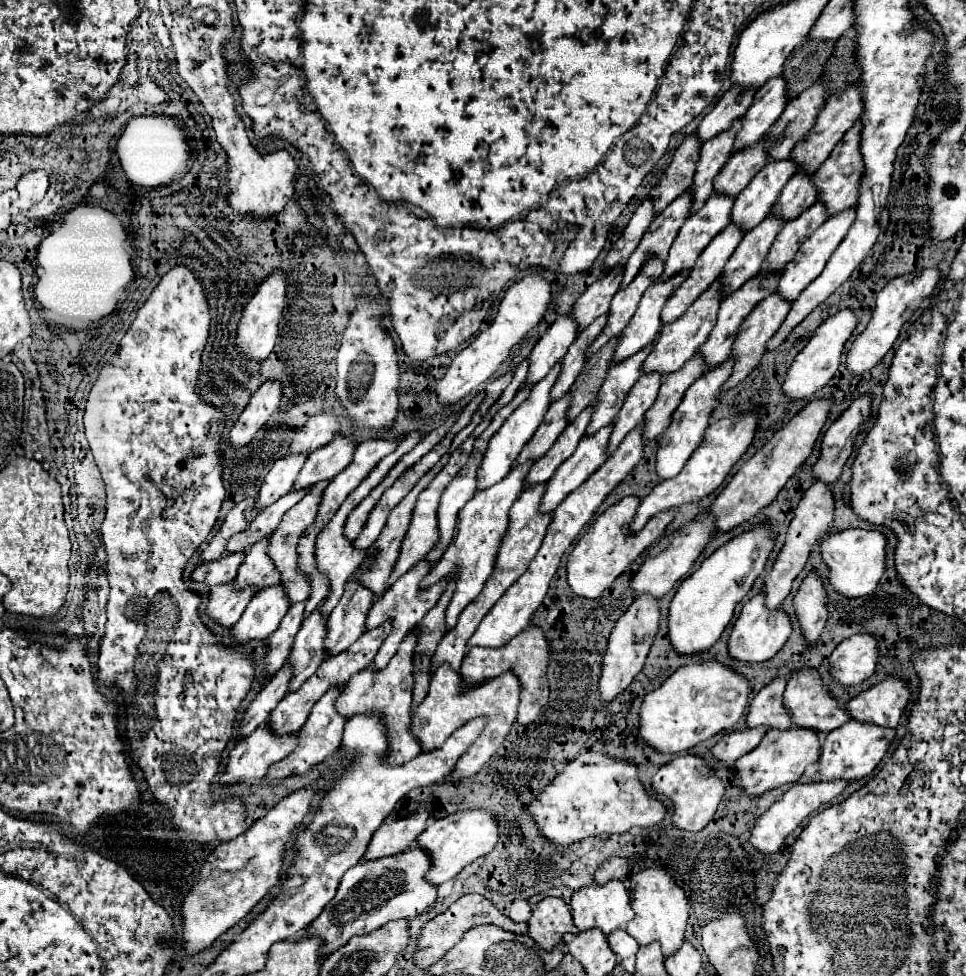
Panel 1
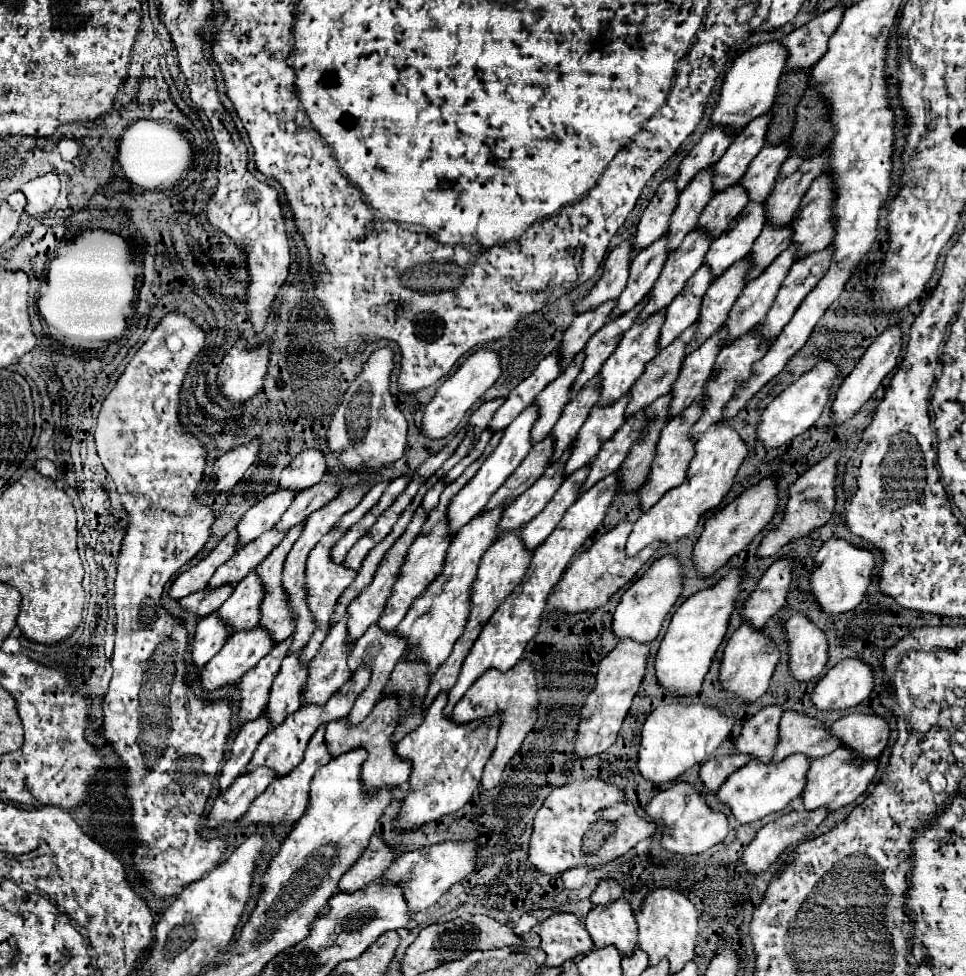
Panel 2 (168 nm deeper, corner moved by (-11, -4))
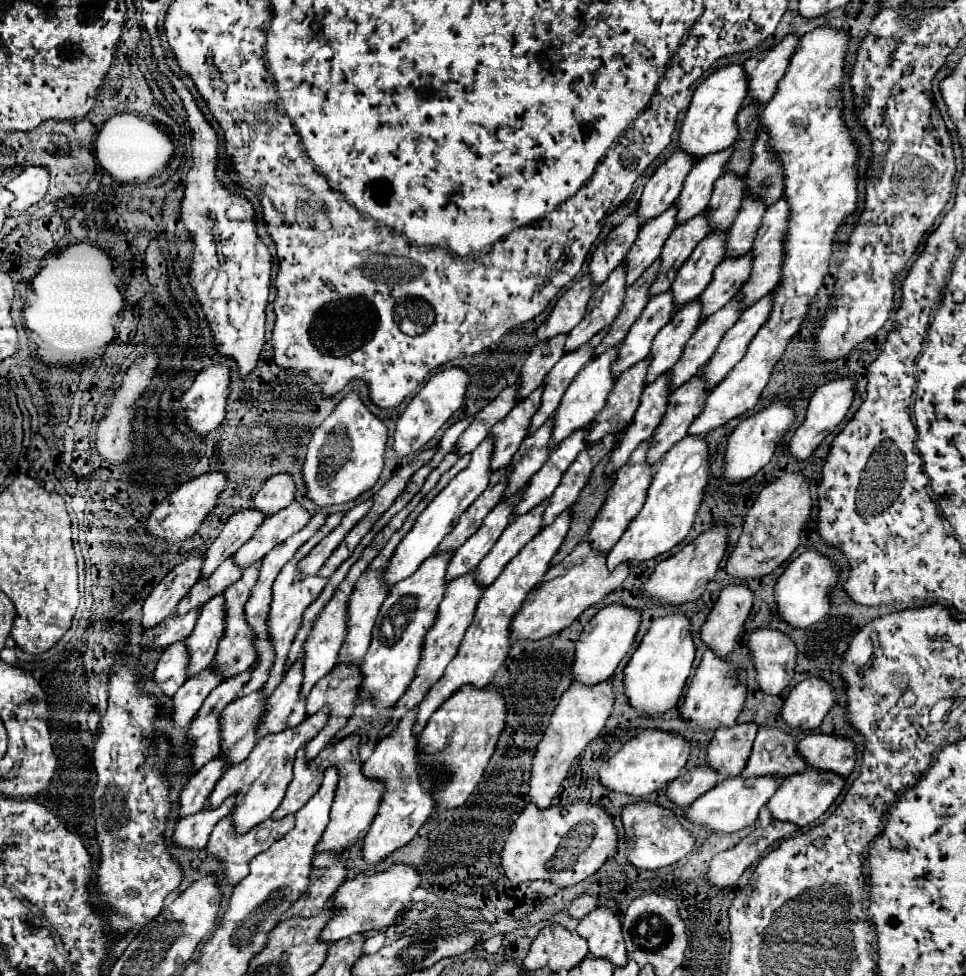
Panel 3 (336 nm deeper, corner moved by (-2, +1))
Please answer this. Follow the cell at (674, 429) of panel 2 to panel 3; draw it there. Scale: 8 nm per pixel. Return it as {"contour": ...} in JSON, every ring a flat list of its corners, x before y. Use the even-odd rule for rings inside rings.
{"contour":[[640,444,630,460,616,472,616,480,614,480,614,486,610,488,610,494,608,494,608,502,604,502,602,510,598,512,592,528,590,528,590,534,588,534,588,542,592,542,592,546,596,550,602,550,602,552,608,552,616,542,618,538,622,536,622,532,628,528,628,524,632,522,632,518,642,510,644,506,644,500,646,500,646,490,650,488,650,480,654,478,654,472,656,468,652,464,648,464,646,460,646,454,650,450,650,444]]}

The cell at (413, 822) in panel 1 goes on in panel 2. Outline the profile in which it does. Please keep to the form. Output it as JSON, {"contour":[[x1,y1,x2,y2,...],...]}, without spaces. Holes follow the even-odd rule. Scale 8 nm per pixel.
{"contour":[[373,835,363,855,355,861,355,867,351,867,339,881,339,891,355,893,361,887,367,887,369,883,377,881,381,873,395,861,397,855,399,853,395,853,389,845,385,845,379,835]]}

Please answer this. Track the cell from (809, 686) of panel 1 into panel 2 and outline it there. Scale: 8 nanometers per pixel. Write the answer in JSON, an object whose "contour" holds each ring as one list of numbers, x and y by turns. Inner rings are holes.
{"contour":[[785,711,779,723,779,743,771,763,779,763,795,753,803,753,809,759,821,759,839,745,839,739,833,739,821,721,797,715,795,711]]}

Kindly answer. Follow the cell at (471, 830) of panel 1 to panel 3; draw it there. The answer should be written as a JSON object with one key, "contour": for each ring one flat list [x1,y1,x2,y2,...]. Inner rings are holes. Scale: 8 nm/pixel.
{"contour":[[392,864,388,870,366,874,360,872,352,880,346,880,338,892,332,896,334,906,342,906,342,914,326,924,322,930,322,938,326,940,342,940,358,932,368,930,386,930,386,926,394,926,404,908,408,908,412,892,420,886,420,872,410,864]]}

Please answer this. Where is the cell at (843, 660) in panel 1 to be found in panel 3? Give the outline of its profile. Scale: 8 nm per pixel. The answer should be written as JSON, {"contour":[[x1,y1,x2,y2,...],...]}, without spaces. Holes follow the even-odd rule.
{"contour":[[806,678,790,690,782,706,782,720,792,728,814,730,834,704,836,690,828,680]]}

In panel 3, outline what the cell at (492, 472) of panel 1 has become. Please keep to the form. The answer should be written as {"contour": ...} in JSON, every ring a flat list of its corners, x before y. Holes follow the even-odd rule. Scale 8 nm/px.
{"contour":[[488,436,474,452,472,452,472,460,468,464,468,468,464,468,460,474,456,474,448,486,428,504,428,508,418,516,416,524,412,526,412,530,406,534,406,538,400,542,400,546,396,548,388,568,386,568,386,580,390,584,396,584,404,578,408,578,414,568,418,568,430,554,434,554,434,550,438,548,438,544,444,540,446,534,452,532,452,528,458,524,460,516,466,512,466,508,486,490,490,476,492,476,492,468,490,468,490,460,494,454,494,440,492,436]]}

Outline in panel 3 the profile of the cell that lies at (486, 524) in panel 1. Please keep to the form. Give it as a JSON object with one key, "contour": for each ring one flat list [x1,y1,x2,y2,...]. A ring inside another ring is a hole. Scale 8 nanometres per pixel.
{"contour":[[442,550,432,554,418,566,418,570,392,586,390,596,382,604,382,610,376,618,370,648,360,664,364,674,364,682,360,688,360,698,372,696,378,708,388,708,398,702,398,698,406,692,410,682,414,680,418,662,422,660,422,648,430,626,434,626,434,618,438,616,438,606,442,602,446,590,446,572,448,564,454,556,454,550]]}

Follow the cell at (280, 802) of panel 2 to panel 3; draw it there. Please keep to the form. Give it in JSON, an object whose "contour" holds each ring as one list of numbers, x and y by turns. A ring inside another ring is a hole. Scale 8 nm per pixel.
{"contour":[[228,814,228,816,224,816,224,818,216,824,216,828,212,830,206,850,212,852,212,854,216,854,220,860,224,860,224,864,226,864,226,870,224,870,224,872,226,872,226,876,228,876,228,882,230,882,230,884,238,884,238,882,248,874,248,870,250,870,250,860,252,860,256,854,268,850,268,846,274,844,276,840,280,840,284,834,288,834,288,832,294,828,294,822,296,822,296,816,294,816,294,814,288,814,288,816,280,818,280,820,268,818,268,820,264,820,262,824,254,826,250,832,246,832,246,834,236,834,234,818,232,818,232,814]]}

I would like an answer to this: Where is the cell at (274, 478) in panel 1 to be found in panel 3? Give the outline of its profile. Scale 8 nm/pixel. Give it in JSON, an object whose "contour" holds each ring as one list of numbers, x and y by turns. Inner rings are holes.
{"contour":[[246,508,246,510,232,514,226,520,220,536,206,550,202,578,208,578,228,556,232,556,238,550,238,546,242,546,246,540,250,540,254,530,262,524,264,518,266,518,266,514,262,514,260,510,254,510,254,508]]}

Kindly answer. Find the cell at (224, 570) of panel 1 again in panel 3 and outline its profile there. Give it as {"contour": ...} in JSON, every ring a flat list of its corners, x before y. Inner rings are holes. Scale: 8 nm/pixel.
{"contour":[[196,608,196,610,190,610,188,614,180,616,180,614,172,614,170,618,166,618,164,622,156,624,154,628,150,630,144,630,144,636,142,636,142,646,150,648,166,648,178,640,184,640,190,636,198,616,200,616,200,610,202,608]]}

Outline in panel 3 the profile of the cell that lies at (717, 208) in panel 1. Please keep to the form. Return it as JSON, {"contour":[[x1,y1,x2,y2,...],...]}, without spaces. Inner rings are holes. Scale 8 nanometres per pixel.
{"contour":[[656,260,648,270,642,272,642,276,632,286,628,286,626,302,624,302,618,318,610,326,610,332,606,334,606,338,596,346,594,356,602,354,604,350,608,350,624,340,624,336,628,334,632,324,640,318,642,310,646,308,646,304,650,300,650,286,654,284,654,278,658,276,658,270,660,270,660,260]]}

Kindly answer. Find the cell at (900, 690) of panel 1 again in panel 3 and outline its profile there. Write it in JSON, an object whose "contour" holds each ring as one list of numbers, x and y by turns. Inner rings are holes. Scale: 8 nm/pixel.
{"contour":[[808,734,798,742,808,766,848,776,856,762,856,742,838,734]]}

